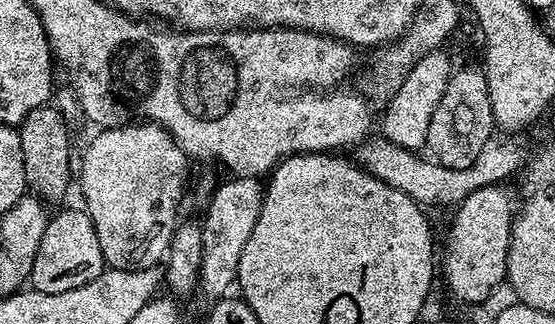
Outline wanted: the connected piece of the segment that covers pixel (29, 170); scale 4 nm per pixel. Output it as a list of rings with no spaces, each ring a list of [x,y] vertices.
[[[45,105],[34,109],[18,124],[22,141],[22,165],[26,169],[26,188],[45,205],[60,203],[68,195],[68,186],[74,183],[72,139],[68,136],[65,112],[59,106]]]

